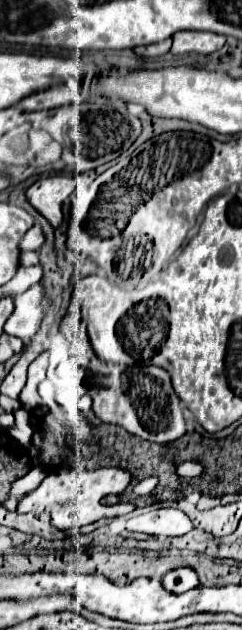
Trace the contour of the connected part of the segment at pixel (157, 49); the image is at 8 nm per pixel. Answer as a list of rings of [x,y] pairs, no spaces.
[[[165,39],[161,43],[153,43],[149,47],[137,47],[135,53],[141,57],[159,57],[159,55],[165,55],[169,49],[171,49],[171,39]]]

